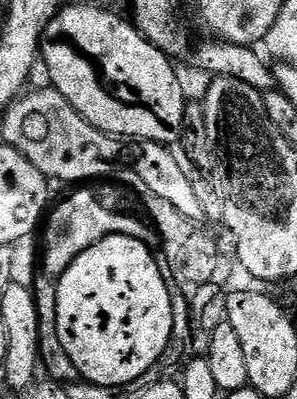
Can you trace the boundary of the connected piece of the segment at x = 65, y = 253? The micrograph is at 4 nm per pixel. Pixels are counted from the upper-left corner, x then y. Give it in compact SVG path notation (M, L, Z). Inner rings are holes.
M75 192L67 196L59 205L46 213L43 232L43 268L52 278L62 276L63 271L78 258L89 246L101 242L106 236L132 236L152 250L160 247L154 227L142 224L131 216L110 212L91 192ZM47 224L47 225L46 225ZM147 227L147 228L146 228Z

